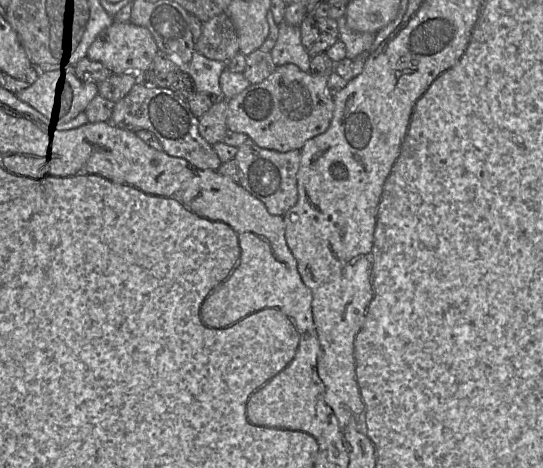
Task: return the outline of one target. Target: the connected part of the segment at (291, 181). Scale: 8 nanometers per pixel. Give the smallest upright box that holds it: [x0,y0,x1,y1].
[234,138,301,216]

